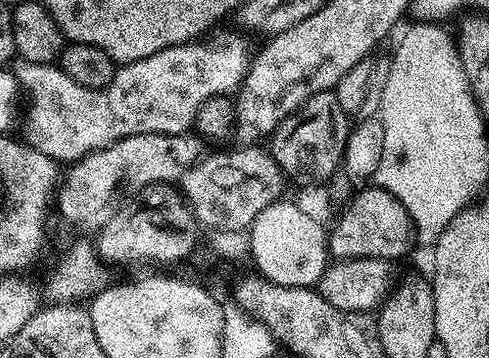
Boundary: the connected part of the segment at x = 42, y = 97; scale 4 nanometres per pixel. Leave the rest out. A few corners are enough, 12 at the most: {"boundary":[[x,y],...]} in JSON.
{"boundary":[[234,32],[121,65],[88,90],[19,63],[36,150],[73,162],[181,136],[246,82]]}

